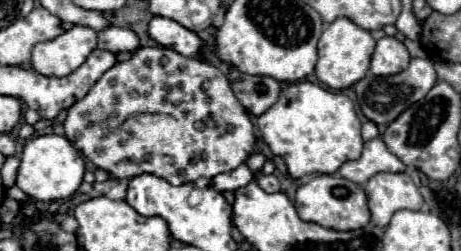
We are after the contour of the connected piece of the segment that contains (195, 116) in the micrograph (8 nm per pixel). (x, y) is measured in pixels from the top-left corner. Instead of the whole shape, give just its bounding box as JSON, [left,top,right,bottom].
[64,46,254,186]

